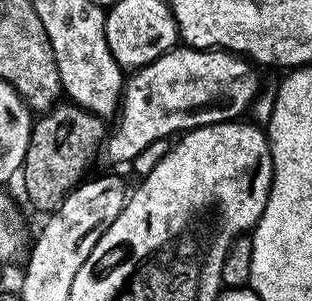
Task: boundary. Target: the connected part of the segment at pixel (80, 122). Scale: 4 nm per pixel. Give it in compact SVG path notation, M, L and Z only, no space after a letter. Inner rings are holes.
M62 102L43 112L33 121L30 129L30 145L24 154L20 169L26 196L34 208L49 214L64 202L73 188L82 183L90 163L99 159L100 149L108 135L108 124L103 117L78 107L73 102Z

